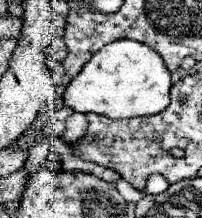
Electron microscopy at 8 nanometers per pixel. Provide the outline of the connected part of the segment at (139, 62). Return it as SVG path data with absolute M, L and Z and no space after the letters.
M114 40L100 48L64 90L64 104L74 112L96 112L108 118L152 116L170 104L170 72L162 56L136 40Z

